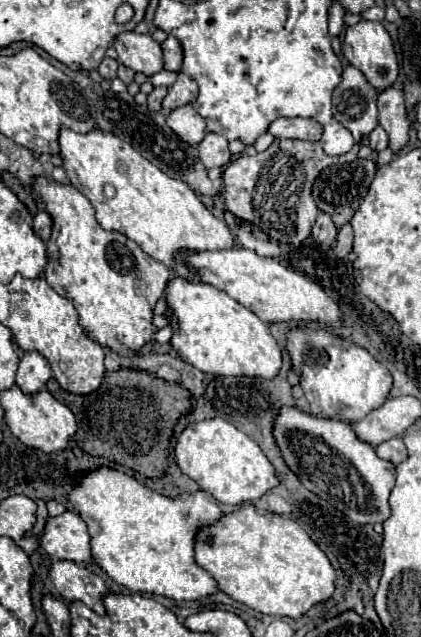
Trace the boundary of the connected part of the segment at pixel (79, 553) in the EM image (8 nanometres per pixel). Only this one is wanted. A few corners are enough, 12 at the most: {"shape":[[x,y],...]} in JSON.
{"shape":[[65,510],[47,520],[37,544],[51,560],[91,564],[85,522]]}

